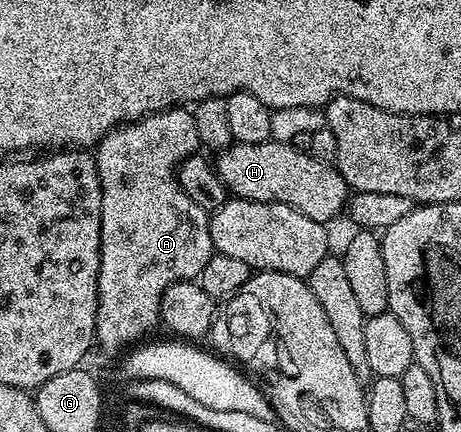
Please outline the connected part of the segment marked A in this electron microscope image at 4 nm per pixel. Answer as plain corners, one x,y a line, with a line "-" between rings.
184,105
154,111
145,119
115,127
95,144
96,168
102,189
95,342
104,351
123,352
148,337
143,335
150,334
160,323
162,293
175,283
199,280
202,269
206,269
206,261
210,261
214,253
210,241
209,212
194,205
194,201
182,193
182,185
178,185
176,180
176,168
181,161
200,150
194,117

